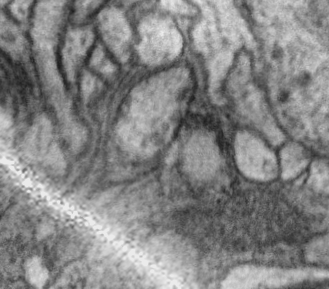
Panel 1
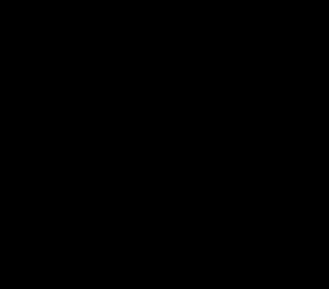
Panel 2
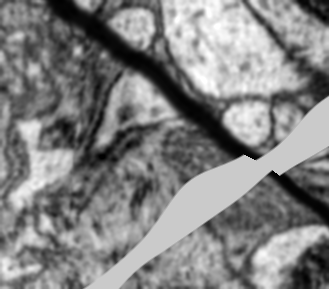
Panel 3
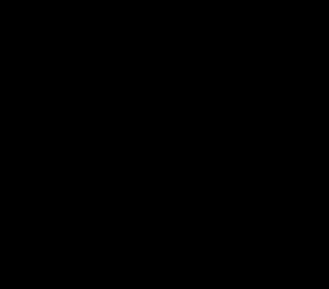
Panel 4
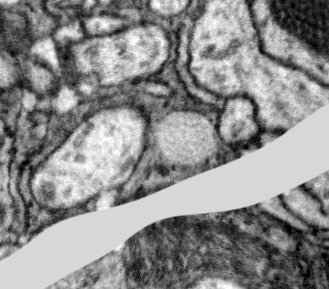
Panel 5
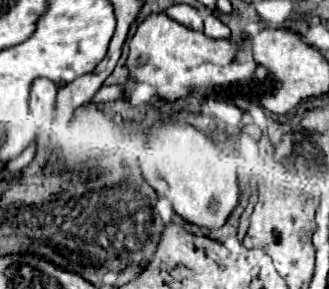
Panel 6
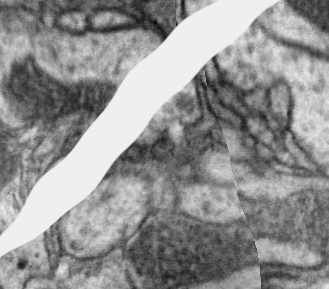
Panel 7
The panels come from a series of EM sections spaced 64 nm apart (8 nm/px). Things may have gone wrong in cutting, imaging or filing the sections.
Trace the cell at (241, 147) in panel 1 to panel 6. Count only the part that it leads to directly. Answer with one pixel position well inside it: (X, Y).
(42, 93)

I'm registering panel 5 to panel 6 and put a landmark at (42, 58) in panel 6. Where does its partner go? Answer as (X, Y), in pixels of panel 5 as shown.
(244, 71)

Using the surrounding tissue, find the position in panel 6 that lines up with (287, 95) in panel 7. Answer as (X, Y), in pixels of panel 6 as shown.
(29, 81)

